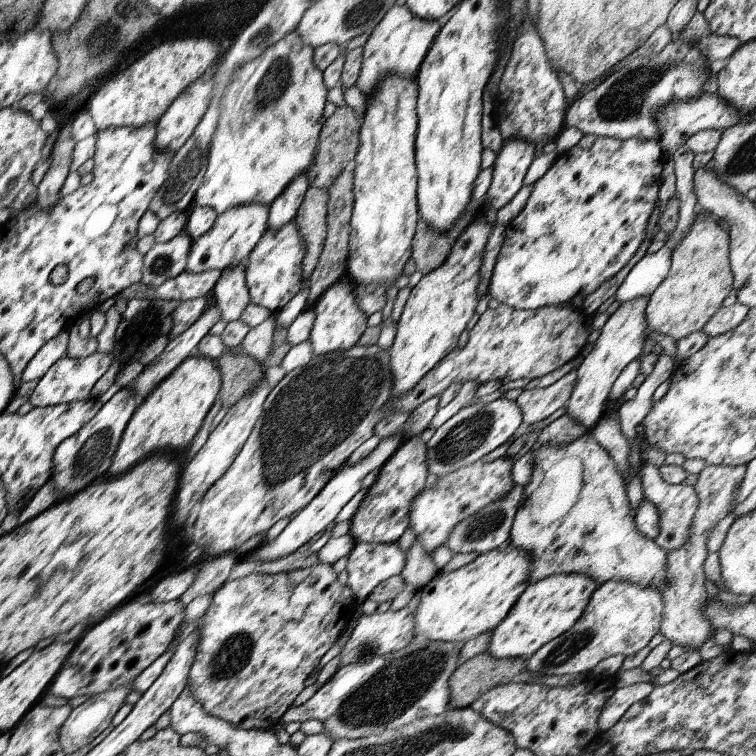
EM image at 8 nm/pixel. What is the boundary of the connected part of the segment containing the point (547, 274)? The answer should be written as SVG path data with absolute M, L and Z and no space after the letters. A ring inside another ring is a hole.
M586 135L580 139L578 144L562 154L557 154L556 160L534 184L531 190L531 196L528 197L522 212L505 225L505 237L497 255L493 275L489 282L489 292L491 296L505 305L517 309L537 309L538 307L547 307L554 304L568 304L577 294L587 296L594 292L603 282L618 274L638 250L640 244L645 238L646 225L648 219L654 210L656 199L659 199L659 188L661 185L661 172L666 161L666 154L661 149L658 139L644 140L641 138L617 139L610 137L601 137L600 135Z

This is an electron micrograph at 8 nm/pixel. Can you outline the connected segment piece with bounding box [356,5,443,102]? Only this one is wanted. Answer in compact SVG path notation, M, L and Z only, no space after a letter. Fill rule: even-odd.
M394 5L386 12L370 35L364 37L362 41L363 61L356 85L367 96L367 102L373 93L373 88L376 88L386 75L398 73L400 76L416 76L442 24L441 19L426 20L412 14L406 5Z

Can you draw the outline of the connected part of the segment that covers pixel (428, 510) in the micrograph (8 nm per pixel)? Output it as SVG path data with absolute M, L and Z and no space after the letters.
M501 457L494 462L484 462L482 458L458 471L445 473L441 477L429 478L427 487L414 499L410 507L409 527L417 534L416 541L422 541L430 555L434 548L444 544L454 525L479 508L508 494L515 482L510 470L510 460Z

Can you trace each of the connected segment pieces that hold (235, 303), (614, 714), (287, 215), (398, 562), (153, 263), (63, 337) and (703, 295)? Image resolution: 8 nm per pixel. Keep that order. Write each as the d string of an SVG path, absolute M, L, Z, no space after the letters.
M243 261L223 268L221 277L218 278L212 290L224 322L238 320L246 305L250 303L249 290L245 281L245 265Z
M641 682L619 688L604 705L603 711L600 713L598 719L600 733L611 729L621 719L626 710L635 702L648 696L653 687L652 683Z
M308 172L299 174L298 179L294 179L288 184L286 190L282 191L269 206L268 229L280 228L290 219L294 219L302 204L305 192L311 187L308 182Z
M357 543L346 557L349 573L348 586L362 603L377 584L404 570L407 552L393 543Z
M186 230L165 243L154 243L143 256L141 283L157 289L170 278L178 276L185 270L187 256L193 243Z
M69 329L58 332L36 352L23 370L21 382L42 378L48 369L66 354L68 348Z
M699 209L688 232L671 251L670 272L651 294L645 310L648 331L662 332L677 341L702 330L733 288L729 232L713 215L711 211Z

